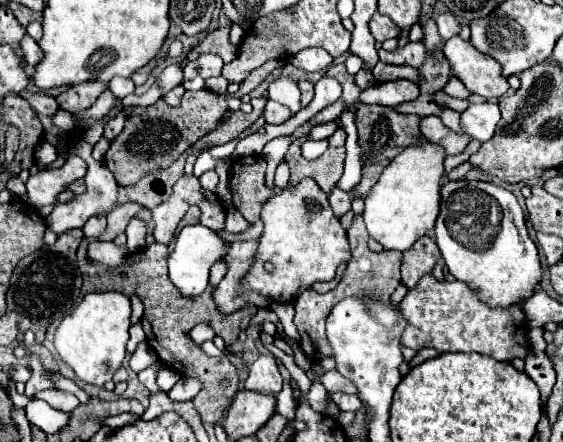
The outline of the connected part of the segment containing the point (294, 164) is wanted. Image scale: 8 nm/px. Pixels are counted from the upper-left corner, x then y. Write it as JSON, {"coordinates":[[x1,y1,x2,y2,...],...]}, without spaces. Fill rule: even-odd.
{"coordinates":[[299,140,291,144,289,148,289,168,291,168,291,180,289,184,295,186,303,178,313,178,323,192,331,192,331,188,339,182,343,174,343,162,345,162,345,148,327,148,327,152,315,160,305,160,301,156]]}

